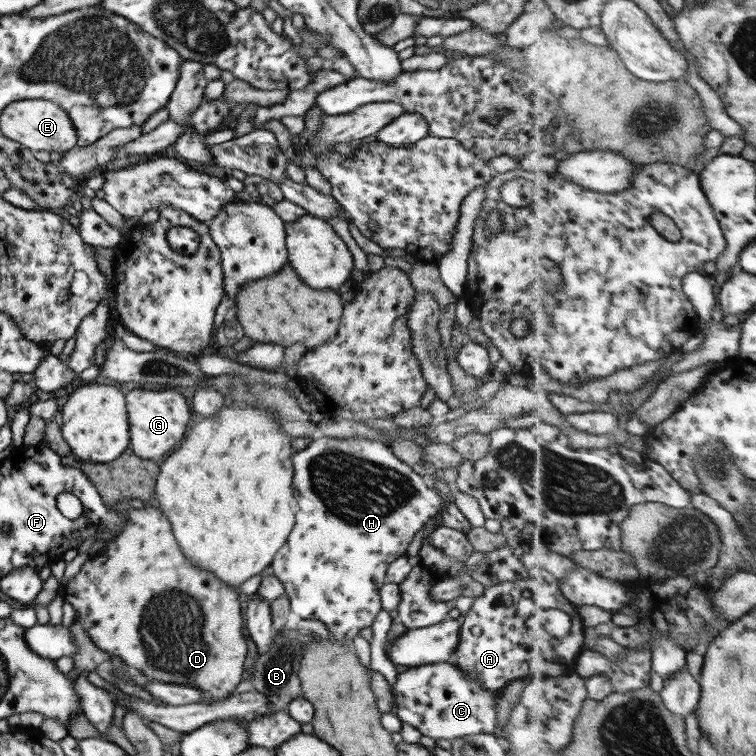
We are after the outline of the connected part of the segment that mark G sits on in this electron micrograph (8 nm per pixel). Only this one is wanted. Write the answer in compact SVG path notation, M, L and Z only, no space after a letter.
M140 388L133 389L124 395L127 402L127 420L129 444L135 456L145 460L160 461L160 456L173 450L175 444L185 436L191 411L185 398L176 389L150 392Z

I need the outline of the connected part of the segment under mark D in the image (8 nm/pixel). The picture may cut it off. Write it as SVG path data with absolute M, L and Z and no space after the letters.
M153 502L145 504L143 507L136 509L136 508L126 508L123 511L123 515L125 515L125 527L122 533L113 538L109 541L105 542L105 553L102 553L101 556L94 558L93 560L89 558L87 561L84 562L84 564L79 569L79 572L74 576L74 578L67 580L65 584L60 586L60 589L58 591L58 594L62 598L64 602L69 602L71 604L73 610L75 611L75 621L79 622L81 624L81 628L85 630L85 634L89 636L89 640L91 640L91 644L95 644L95 647L98 650L101 650L102 652L111 654L111 657L115 656L115 658L119 658L125 666L128 666L130 668L135 668L135 670L139 670L143 676L145 676L149 681L159 681L162 683L171 683L171 684L183 684L183 686L195 686L197 690L201 690L203 693L199 693L199 702L213 702L213 700L225 700L225 698L229 698L229 696L232 695L233 690L235 690L235 686L241 682L241 672L243 672L243 660L245 660L245 654L247 654L246 647L245 647L245 640L243 640L243 637L241 636L241 613L239 612L239 598L237 593L234 591L234 589L231 586L227 586L221 582L221 580L217 580L211 574L211 572L203 572L203 570L197 570L197 568L193 568L183 556L181 556L181 552L179 552L179 548L177 548L177 544L175 544L175 540L173 540L173 536L171 536L171 528L169 528L169 522L165 520L165 516L163 516L163 512L157 508L157 506L154 505Z

